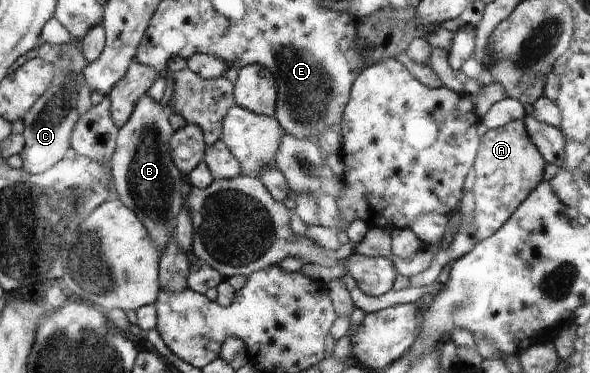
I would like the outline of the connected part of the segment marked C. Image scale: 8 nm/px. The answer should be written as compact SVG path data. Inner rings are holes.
M73 40L68 45L59 45L61 47L60 57L51 63L55 74L50 88L35 101L33 106L29 107L28 112L22 118L25 125L25 131L22 134L24 147L19 155L23 160L22 169L29 174L36 175L45 172L57 164L71 148L72 130L79 118L76 107L77 79L83 76L83 67L87 65L83 53L77 50L77 43L77 40Z

